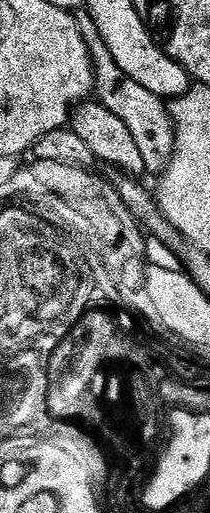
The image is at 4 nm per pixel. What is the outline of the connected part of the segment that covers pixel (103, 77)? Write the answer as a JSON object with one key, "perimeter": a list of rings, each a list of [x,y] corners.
{"perimeter":[[[115,66],[99,68],[98,74],[94,79],[94,91],[98,96],[99,102],[103,103],[106,110],[114,113],[118,121],[126,127],[138,154],[142,158],[144,170],[147,174],[159,174],[167,166],[171,159],[172,149],[175,143],[174,132],[172,129],[172,118],[166,108],[165,100],[159,99],[150,89],[142,89],[130,78],[120,74]]]}

